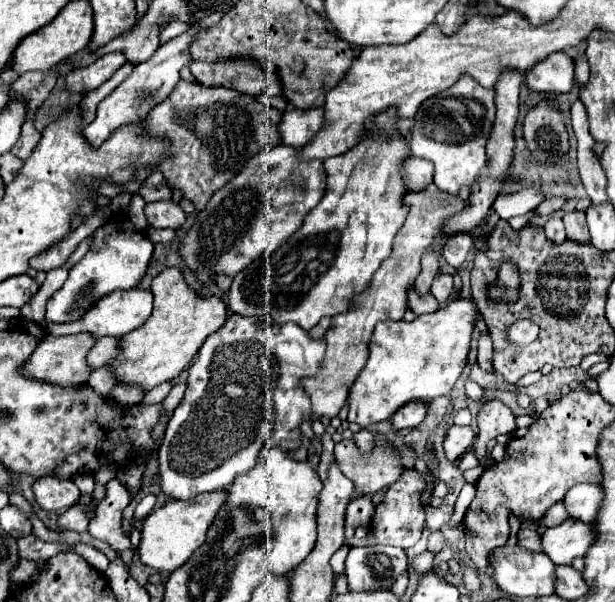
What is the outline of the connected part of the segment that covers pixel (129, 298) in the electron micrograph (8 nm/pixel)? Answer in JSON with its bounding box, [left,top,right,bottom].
[48,290,152,336]

